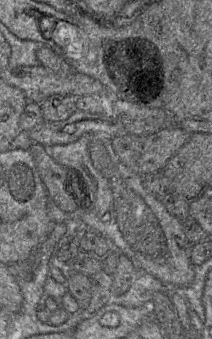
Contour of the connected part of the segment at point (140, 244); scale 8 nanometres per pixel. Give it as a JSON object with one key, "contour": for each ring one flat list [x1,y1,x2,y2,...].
{"contour":[[89,132,75,142,44,147,57,163,68,169,69,175,74,178,73,182,78,181,75,172,84,183,84,187,78,189,78,192,83,192,83,199,80,199,78,212,73,216,83,226,82,228,91,229,105,237,119,253,125,254,132,261,134,267,143,269,167,287,185,287,192,283,195,275,190,260,193,244,187,240,182,222,167,211,161,199,145,190,139,173,120,161,113,149,112,138,103,133]]}

